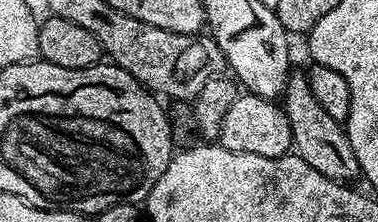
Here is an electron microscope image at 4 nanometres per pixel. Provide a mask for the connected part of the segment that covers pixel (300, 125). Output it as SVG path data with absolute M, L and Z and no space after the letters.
M292 72L288 77L281 94L281 104L289 119L294 152L305 159L305 163L309 163L313 171L321 171L321 175L340 183L354 182L354 177L360 176L357 155L353 155L353 143L349 143L346 128L337 119L333 119L333 115L328 115L323 110L302 72Z

